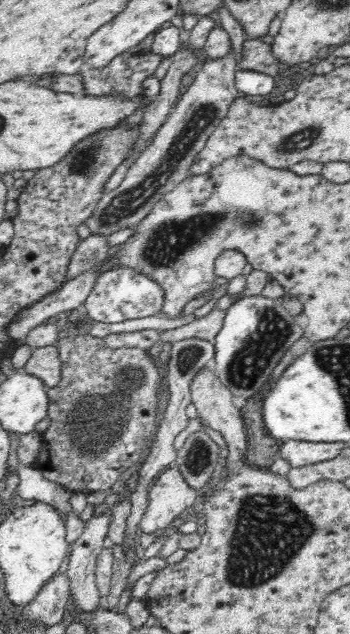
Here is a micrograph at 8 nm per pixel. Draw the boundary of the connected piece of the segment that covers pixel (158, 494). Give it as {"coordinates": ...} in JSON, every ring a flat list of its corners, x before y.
{"coordinates":[[176,465,156,476,148,492,148,505,142,517,142,533,159,533,194,503,198,491,188,485]]}

